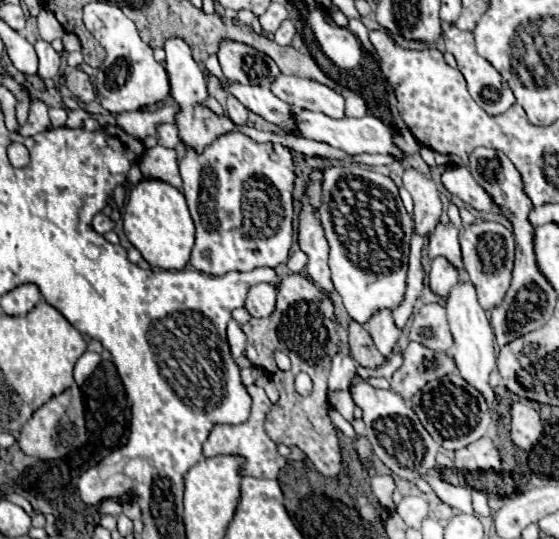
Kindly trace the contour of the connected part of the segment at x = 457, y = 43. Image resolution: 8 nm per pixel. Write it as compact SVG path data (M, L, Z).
M451 25L449 29L445 29L443 39L445 39L447 51L453 53L455 61L457 61L457 69L463 73L463 77L465 77L465 81L467 81L467 87L469 87L469 93L471 93L471 97L475 99L475 103L477 103L481 109L485 109L489 115L505 113L505 111L515 103L515 95L513 95L513 91L509 89L507 81L499 75L499 71L497 71L487 59L483 59L483 57L475 51L473 33L461 31L461 29L457 29L455 25Z

